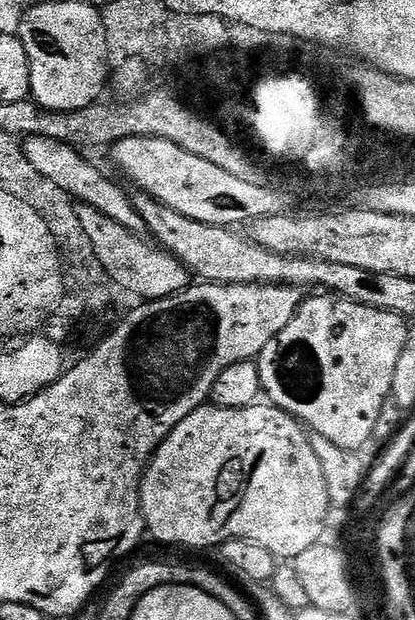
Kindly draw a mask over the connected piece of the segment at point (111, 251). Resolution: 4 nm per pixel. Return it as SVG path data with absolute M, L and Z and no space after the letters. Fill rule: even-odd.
M81 205L77 207L77 220L87 241L91 241L93 257L101 266L101 270L117 287L119 285L123 290L138 295L138 300L170 299L190 286L191 272L184 263L160 246L152 242L144 243L144 238L132 235L127 229L115 225L111 217L103 217L103 213Z

